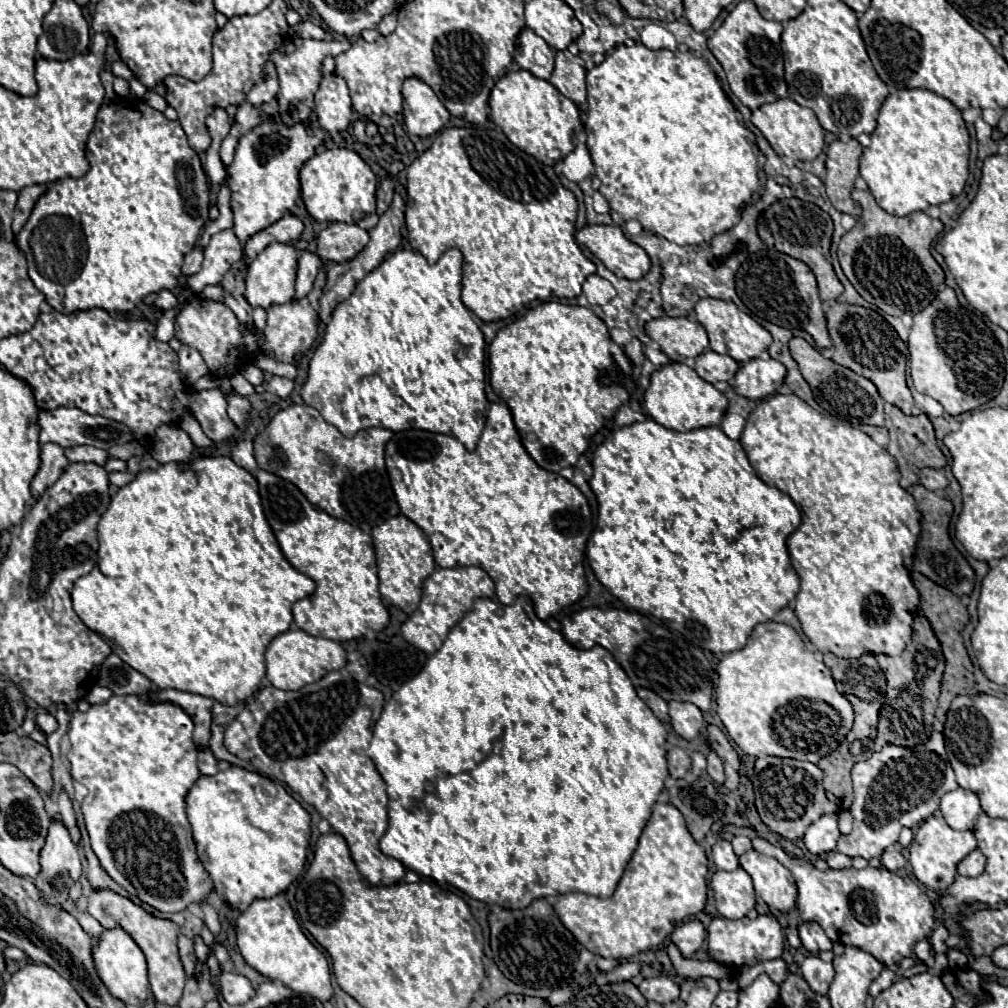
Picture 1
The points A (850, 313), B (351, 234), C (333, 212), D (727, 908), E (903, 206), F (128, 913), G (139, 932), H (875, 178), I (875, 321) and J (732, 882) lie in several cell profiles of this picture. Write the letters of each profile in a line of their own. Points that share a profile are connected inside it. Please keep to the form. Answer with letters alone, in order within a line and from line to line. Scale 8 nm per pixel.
A I
B
C
D J
E H
F G

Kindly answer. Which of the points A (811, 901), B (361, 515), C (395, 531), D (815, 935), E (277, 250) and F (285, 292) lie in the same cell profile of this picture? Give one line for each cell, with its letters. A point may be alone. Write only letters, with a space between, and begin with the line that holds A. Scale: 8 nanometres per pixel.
A
B
C
D
E F

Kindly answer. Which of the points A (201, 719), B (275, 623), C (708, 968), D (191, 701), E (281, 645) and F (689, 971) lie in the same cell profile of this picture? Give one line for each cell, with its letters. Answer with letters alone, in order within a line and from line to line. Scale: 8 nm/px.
A D
B
C F
E

